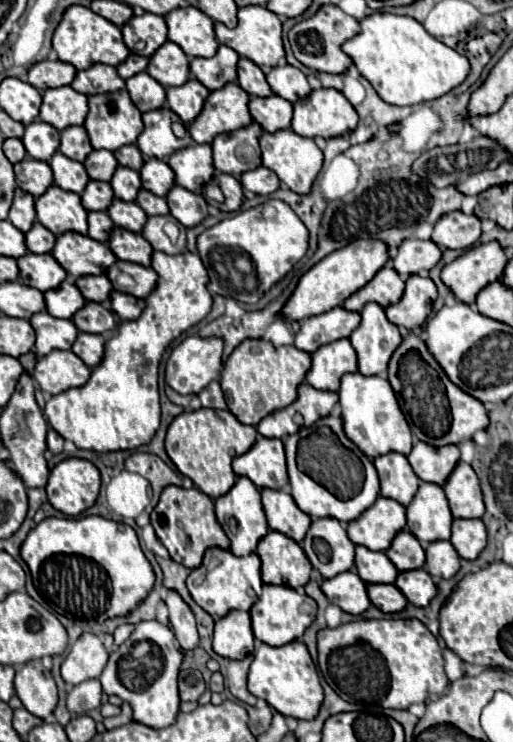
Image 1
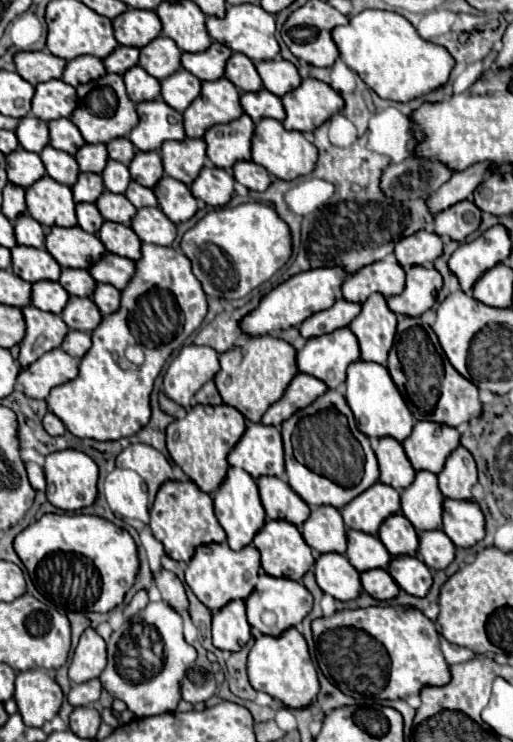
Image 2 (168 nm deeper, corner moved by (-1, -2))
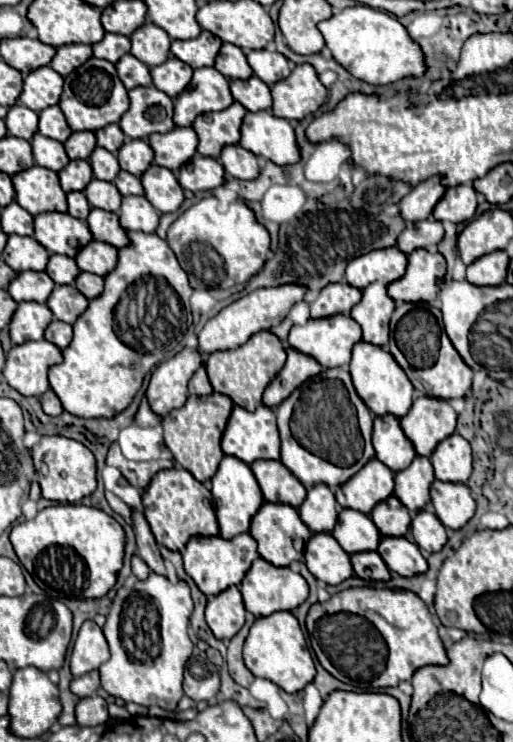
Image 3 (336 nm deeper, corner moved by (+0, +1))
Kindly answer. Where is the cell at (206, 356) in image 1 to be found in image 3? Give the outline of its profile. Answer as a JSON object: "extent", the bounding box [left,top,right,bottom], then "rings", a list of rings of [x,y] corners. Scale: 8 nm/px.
{"extent":[145,348,203,416],"rings":[[[185,348],[167,362],[161,362],[151,374],[145,392],[149,408],[157,416],[165,416],[175,408],[181,408],[187,400],[187,382],[201,364],[203,356],[195,348]]]}

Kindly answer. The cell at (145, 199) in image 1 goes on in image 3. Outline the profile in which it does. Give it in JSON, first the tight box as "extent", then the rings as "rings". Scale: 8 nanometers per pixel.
{"extent":[113,170,143,196],"rings":[[[121,170],[117,174],[117,178],[113,180],[113,184],[117,186],[117,190],[123,194],[123,196],[129,196],[129,194],[135,194],[135,196],[141,196],[143,194],[143,186],[141,186],[141,180],[125,170]]]}

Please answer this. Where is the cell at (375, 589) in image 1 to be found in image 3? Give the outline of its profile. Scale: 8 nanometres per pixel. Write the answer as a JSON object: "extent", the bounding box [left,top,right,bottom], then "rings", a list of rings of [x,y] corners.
{"extent":[351,550,391,580],"rings":[[[375,550],[351,554],[351,564],[353,564],[355,574],[363,580],[389,580],[391,578],[389,568],[385,566],[383,558]]]}

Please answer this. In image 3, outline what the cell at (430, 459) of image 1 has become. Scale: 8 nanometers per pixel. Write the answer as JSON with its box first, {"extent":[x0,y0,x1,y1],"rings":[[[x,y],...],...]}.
{"extent":[401,396,457,456],"rings":[[[425,396],[415,398],[411,410],[401,418],[401,428],[421,456],[431,456],[435,446],[453,434],[455,424],[457,414],[449,402]]]}

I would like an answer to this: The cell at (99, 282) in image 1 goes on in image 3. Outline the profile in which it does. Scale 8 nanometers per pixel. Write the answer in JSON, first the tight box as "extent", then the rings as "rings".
{"extent":[45,254,79,284],"rings":[[[51,254],[45,272],[51,276],[51,280],[55,284],[73,284],[79,274],[79,268],[73,258],[65,258],[61,254]]]}

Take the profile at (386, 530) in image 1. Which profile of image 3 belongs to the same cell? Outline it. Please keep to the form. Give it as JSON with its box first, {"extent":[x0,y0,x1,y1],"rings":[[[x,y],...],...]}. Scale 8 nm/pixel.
{"extent":[335,458,395,514],"rings":[[[371,458],[349,482],[343,482],[335,490],[335,498],[343,508],[369,514],[375,504],[393,494],[393,476],[395,474],[383,462]]]}

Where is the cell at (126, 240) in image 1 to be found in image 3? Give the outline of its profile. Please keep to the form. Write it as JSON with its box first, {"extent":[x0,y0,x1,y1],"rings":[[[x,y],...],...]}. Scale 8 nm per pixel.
{"extent":[87,208,129,248],"rings":[[[91,208],[89,216],[87,216],[87,226],[89,226],[95,240],[107,242],[107,244],[111,244],[115,248],[123,248],[123,246],[129,244],[127,232],[121,228],[119,218],[113,212]]]}

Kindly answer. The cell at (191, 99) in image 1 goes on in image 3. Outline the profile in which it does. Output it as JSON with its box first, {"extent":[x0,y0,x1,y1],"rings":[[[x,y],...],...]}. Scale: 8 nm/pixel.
{"extent":[151,56,193,98],"rings":[[[173,56],[167,58],[163,64],[151,68],[151,78],[155,88],[163,90],[171,98],[181,94],[189,86],[191,74],[193,74],[193,68],[185,66],[185,62]]]}

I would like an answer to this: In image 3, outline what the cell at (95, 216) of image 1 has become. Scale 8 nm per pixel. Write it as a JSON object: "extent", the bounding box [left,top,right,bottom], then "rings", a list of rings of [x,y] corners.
{"extent":[67,190,89,220],"rings":[[[77,190],[69,192],[67,194],[67,206],[69,206],[67,212],[71,216],[79,218],[79,220],[85,220],[87,214],[89,214],[89,202],[87,202],[87,198],[85,198],[83,192],[77,192]]]}

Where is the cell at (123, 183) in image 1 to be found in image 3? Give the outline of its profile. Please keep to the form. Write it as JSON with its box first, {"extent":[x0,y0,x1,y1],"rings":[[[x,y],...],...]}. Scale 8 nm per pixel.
{"extent":[89,146,121,182],"rings":[[[97,146],[93,150],[93,154],[89,156],[89,164],[91,164],[93,176],[99,178],[99,180],[107,180],[107,182],[113,182],[113,178],[121,170],[115,154],[111,154],[109,150],[105,150],[101,146]]]}

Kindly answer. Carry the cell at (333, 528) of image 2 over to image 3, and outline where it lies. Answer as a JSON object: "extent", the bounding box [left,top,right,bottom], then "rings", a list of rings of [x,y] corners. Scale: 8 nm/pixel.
{"extent":[297,484,339,532],"rings":[[[325,484],[309,488],[305,502],[297,510],[311,532],[331,532],[339,514],[335,494]]]}

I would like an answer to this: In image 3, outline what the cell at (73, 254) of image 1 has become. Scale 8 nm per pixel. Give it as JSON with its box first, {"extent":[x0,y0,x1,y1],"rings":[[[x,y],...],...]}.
{"extent":[33,212,93,258],"rings":[[[63,212],[37,214],[33,236],[49,252],[65,254],[71,258],[93,240],[91,230],[87,228],[85,222]]]}

